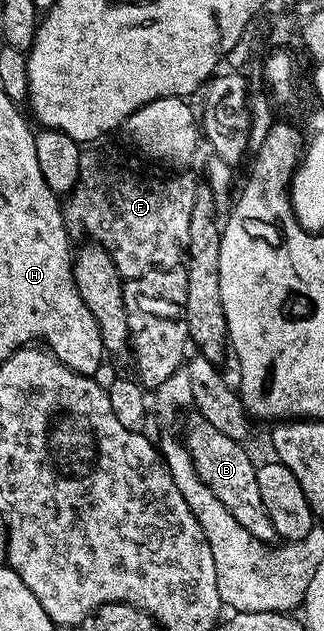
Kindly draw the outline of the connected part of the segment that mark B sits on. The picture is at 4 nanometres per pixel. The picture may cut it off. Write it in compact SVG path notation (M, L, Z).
M193 417L190 421L183 442L203 485L207 485L207 489L227 505L231 517L235 517L251 537L272 544L277 539L275 525L271 525L271 517L267 517L267 508L263 506L263 497L259 494L258 464L253 463L252 457L245 452L246 444L219 433L215 425L207 425L207 421L200 417Z

